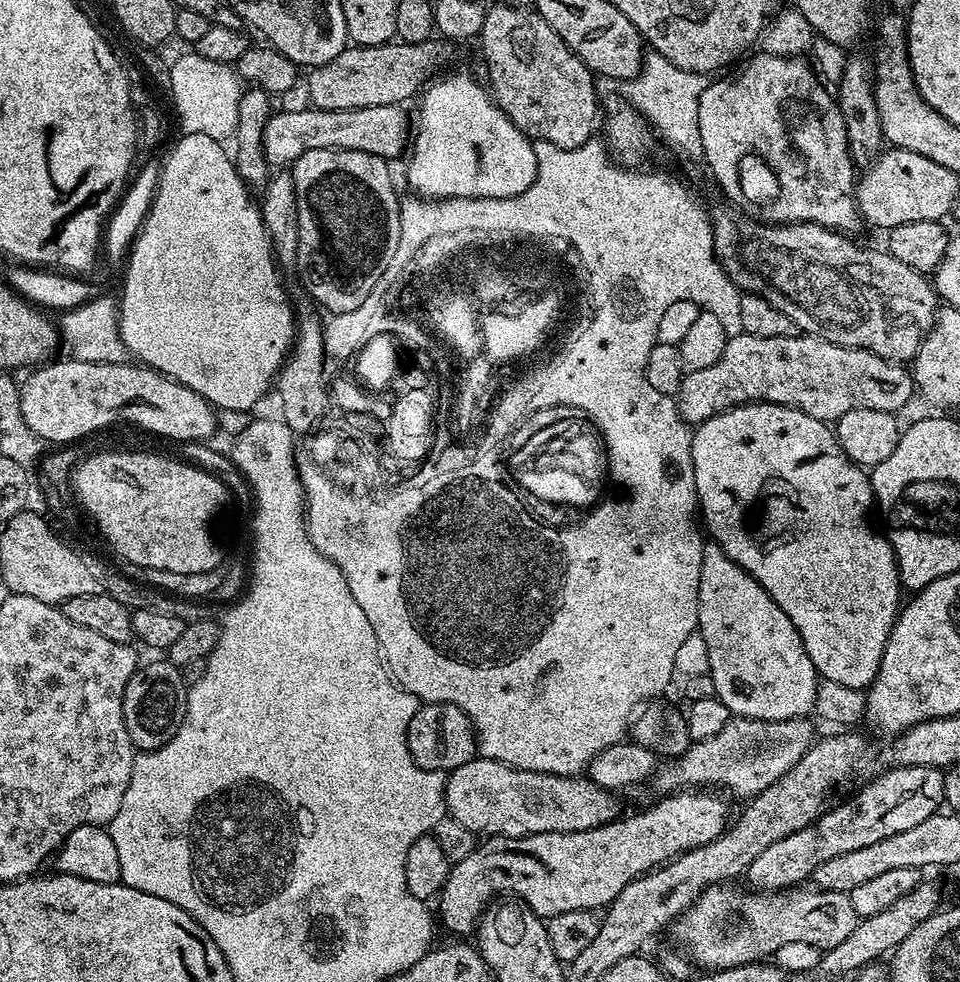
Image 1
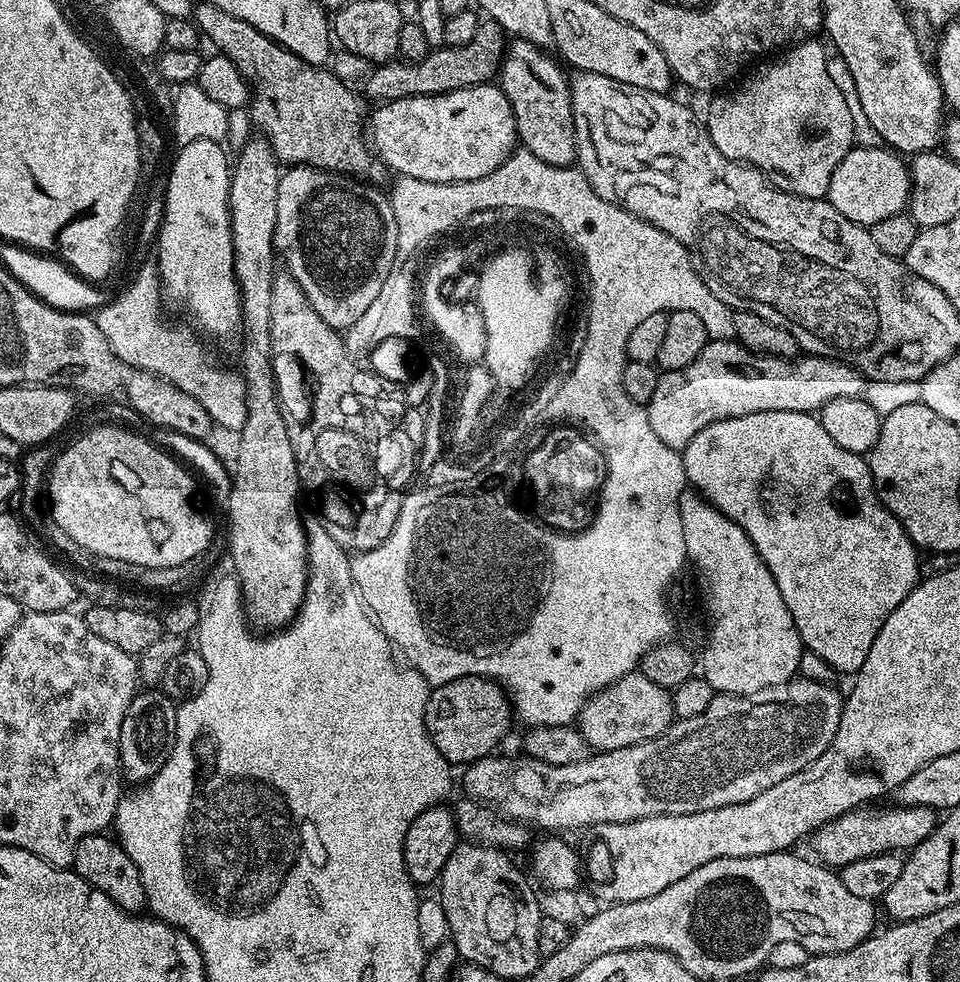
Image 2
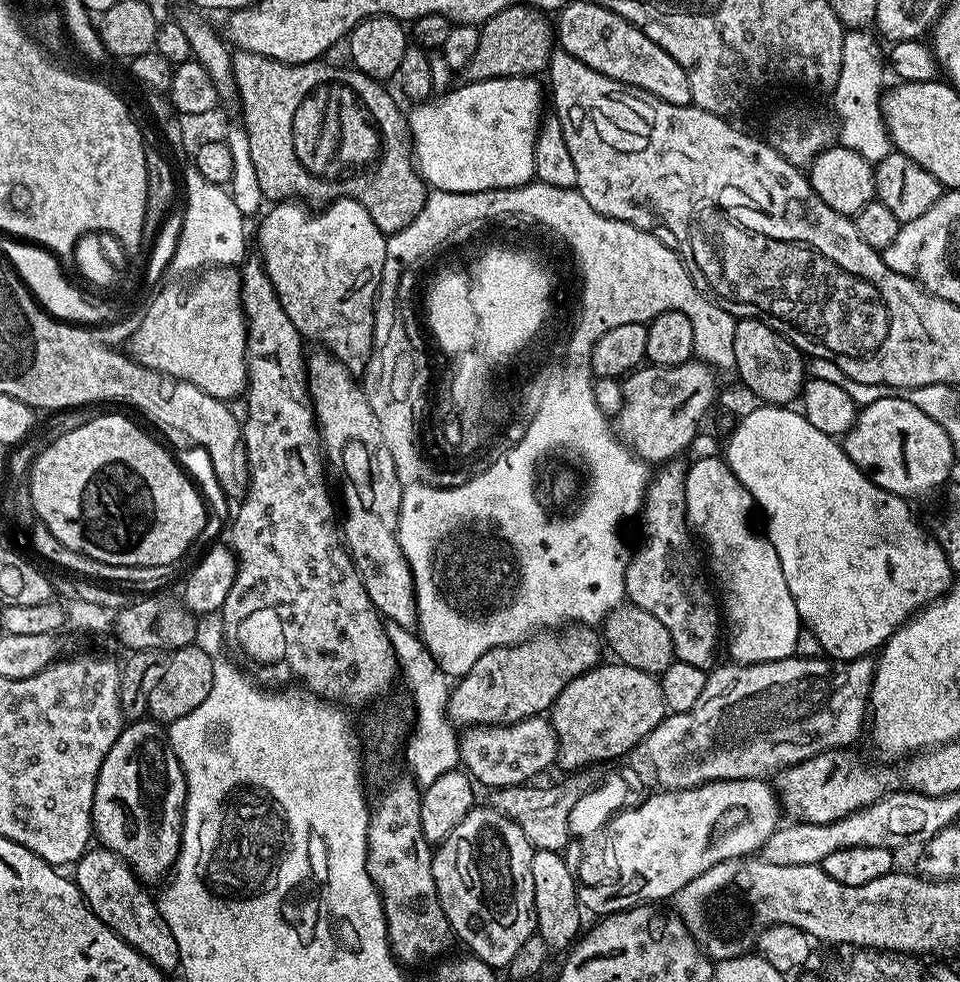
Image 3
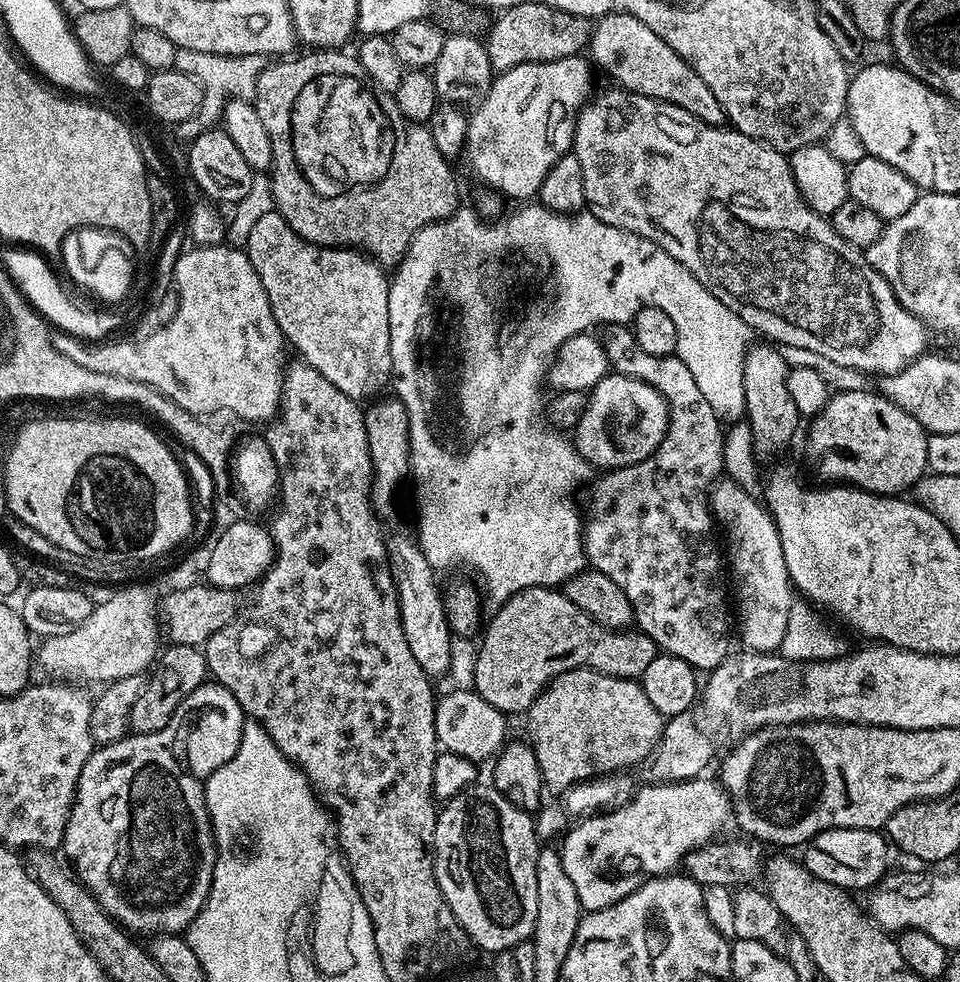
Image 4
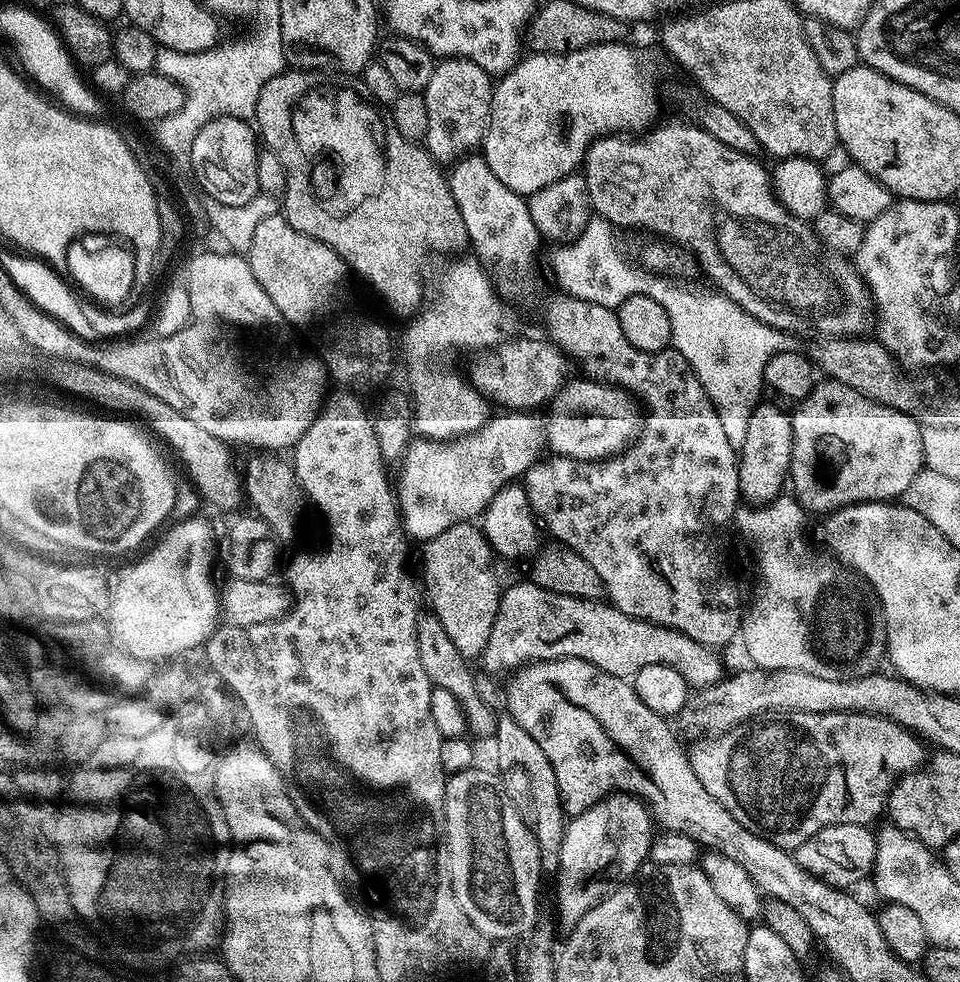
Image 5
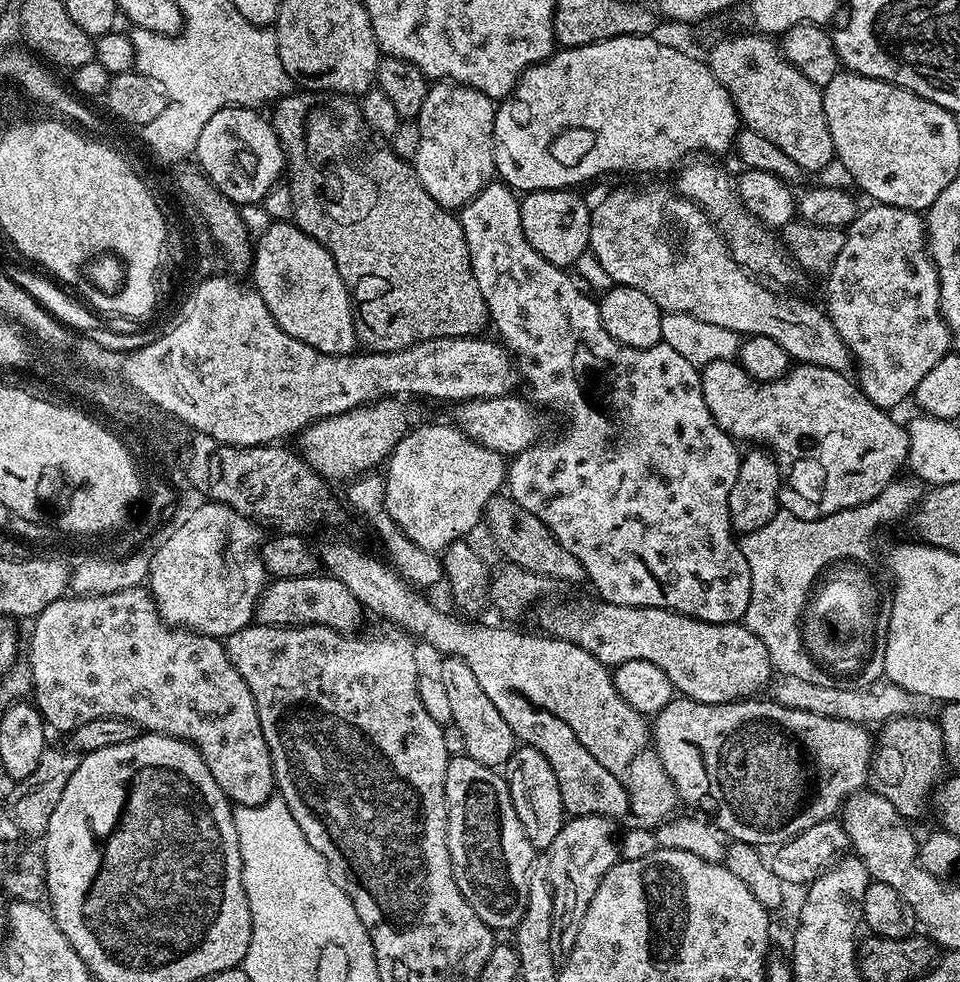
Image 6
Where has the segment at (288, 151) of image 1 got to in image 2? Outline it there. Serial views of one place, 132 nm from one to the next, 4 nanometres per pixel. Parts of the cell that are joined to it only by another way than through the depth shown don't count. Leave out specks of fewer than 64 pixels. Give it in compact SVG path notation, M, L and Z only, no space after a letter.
M495 83L476 84L473 88L463 88L462 90L454 90L446 94L438 94L437 96L407 96L406 98L398 98L397 100L389 100L371 109L370 119L366 124L367 133L372 134L372 141L375 153L384 158L385 162L393 168L393 173L409 176L410 178L422 178L426 182L471 182L474 178L482 178L483 176L491 177L493 174L499 173L500 167L508 161L514 149L518 144L516 134L516 123L514 122L514 114L510 102L506 98L506 94Z

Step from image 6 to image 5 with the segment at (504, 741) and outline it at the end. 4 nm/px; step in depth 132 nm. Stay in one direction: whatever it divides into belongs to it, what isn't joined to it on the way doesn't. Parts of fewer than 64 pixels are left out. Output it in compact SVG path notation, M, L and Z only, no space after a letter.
M421 611L417 615L416 637L418 638L418 658L422 658L422 670L426 670L433 686L442 690L450 690L450 694L458 698L464 707L464 716L468 719L469 729L473 733L476 731L480 736L495 737L497 713L492 712L491 706L480 697L480 692L476 689L476 680L472 677L471 670L468 669L469 661L459 652L458 647L450 642L450 638L446 636L445 627L433 611Z

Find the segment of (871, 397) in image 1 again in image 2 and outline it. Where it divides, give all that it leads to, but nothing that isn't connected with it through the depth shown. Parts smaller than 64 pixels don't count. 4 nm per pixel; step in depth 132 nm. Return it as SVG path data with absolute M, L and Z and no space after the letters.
M735 338L709 340L690 366L657 375L654 394L646 407L650 430L666 446L683 450L698 430L706 430L706 426L719 420L774 410L812 414L834 398L863 397L865 385L865 377L843 360L807 354L791 360L751 352Z

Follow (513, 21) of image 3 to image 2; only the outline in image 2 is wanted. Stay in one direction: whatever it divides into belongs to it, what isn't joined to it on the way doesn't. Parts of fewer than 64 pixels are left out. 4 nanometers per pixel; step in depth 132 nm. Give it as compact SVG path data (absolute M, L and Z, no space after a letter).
M484 18L481 19L474 38L470 38L470 42L466 42L466 46L434 48L429 51L426 58L415 62L399 62L400 64L396 64L397 62L385 62L373 67L371 69L373 72L368 76L369 93L367 92L367 95L369 97L372 95L376 102L387 102L398 98L406 98L407 96L437 96L454 90L473 88L476 84L487 84L499 73L500 65L504 62L505 51L506 33L504 29L496 21Z

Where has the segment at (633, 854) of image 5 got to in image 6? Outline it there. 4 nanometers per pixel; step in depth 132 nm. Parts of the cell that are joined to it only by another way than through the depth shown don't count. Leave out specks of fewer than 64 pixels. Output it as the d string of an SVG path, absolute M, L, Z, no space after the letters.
M574 816L565 819L562 830L558 830L558 838L554 838L547 853L548 877L552 883L554 894L554 934L552 947L561 957L567 958L570 950L574 950L574 942L580 933L582 918L586 918L586 906L590 906L590 898L594 898L594 890L606 878L606 874L618 862L618 844L612 839L616 836L617 825L607 816Z

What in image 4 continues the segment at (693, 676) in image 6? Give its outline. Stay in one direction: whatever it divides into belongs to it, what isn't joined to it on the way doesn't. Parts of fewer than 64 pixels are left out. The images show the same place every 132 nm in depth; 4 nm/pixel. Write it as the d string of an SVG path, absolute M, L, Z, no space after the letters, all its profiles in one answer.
M533 586L522 590L491 615L492 621L487 621L482 632L484 641L472 668L470 684L490 706L505 714L527 713L541 690L564 672L593 668L607 676L636 680L658 655L656 643L643 632L604 628L556 588Z

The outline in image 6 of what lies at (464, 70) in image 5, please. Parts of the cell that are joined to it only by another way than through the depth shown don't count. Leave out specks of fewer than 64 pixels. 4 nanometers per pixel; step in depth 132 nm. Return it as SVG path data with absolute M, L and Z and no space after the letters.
M436 82L429 87L426 102L422 102L418 117L422 142L418 146L414 167L426 194L430 194L430 198L434 198L434 202L438 202L443 208L459 210L469 204L488 184L493 183L497 175L494 158L494 118L497 107L497 101L491 96L465 84Z

